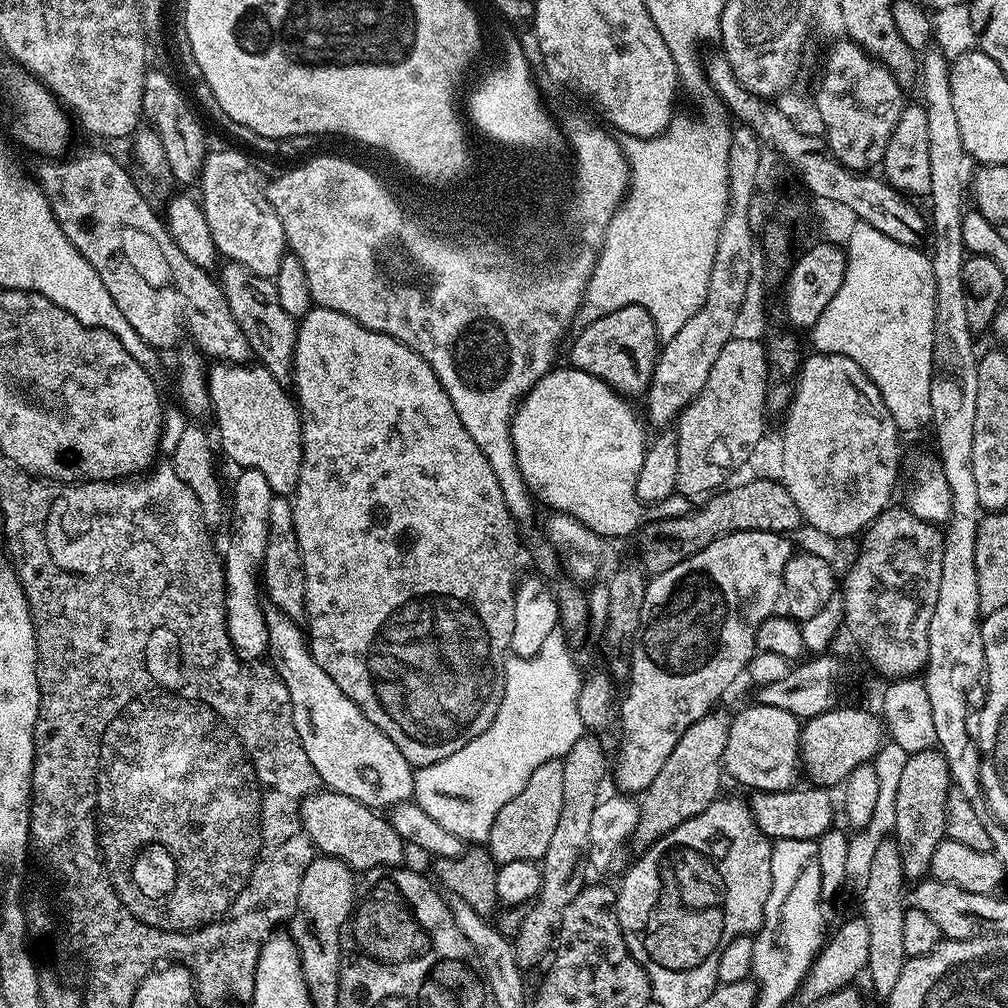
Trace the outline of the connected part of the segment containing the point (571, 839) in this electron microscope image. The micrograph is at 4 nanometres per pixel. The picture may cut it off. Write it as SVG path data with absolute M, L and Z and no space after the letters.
M592 734L580 736L578 742L574 742L574 746L570 746L570 750L562 756L562 810L550 846L547 847L542 859L544 881L540 893L534 898L534 903L524 912L522 926L514 937L516 957L524 970L528 970L531 964L538 963L544 955L549 955L558 931L560 915L566 910L566 906L570 906L570 902L574 902L574 898L578 898L586 883L584 875L590 872L590 818L594 814L594 806L602 798L600 783L603 782L604 775L607 772L609 775L610 772L608 756L604 753L603 746L595 739L599 740Z

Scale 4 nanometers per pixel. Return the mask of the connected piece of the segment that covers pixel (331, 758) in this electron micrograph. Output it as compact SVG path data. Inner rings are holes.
M265 607L264 617L270 634L268 656L277 676L286 686L292 703L294 726L310 758L310 766L329 792L346 794L373 810L390 810L403 800L413 799L412 765L402 758L402 750L358 710L358 706L334 683L334 678L318 666L305 629L282 610Z

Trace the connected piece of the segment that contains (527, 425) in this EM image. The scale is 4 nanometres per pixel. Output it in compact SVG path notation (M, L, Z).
M571 366L553 367L552 371L547 372L540 381L532 387L529 392L521 399L515 414L512 416L512 441L516 451L516 461L522 470L522 478L529 492L541 505L549 504L552 510L557 513L572 516L580 524L585 524L590 530L594 530L602 538L608 536L628 536L644 520L642 501L636 497L636 483L638 482L638 470L642 470L642 458L646 447L644 440L645 421L638 413L632 409L633 401L620 395L616 389L611 388L605 380L594 378L594 374L586 374L582 370Z

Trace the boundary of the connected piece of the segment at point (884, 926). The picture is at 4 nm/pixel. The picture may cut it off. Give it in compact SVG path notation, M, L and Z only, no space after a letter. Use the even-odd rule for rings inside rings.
M887 838L876 849L866 886L858 894L858 910L866 922L870 937L866 972L867 975L870 974L872 986L882 1000L886 1000L894 990L902 966L908 959L903 949L902 918L906 907L904 884L906 885L906 877L902 870L901 852L895 839Z

